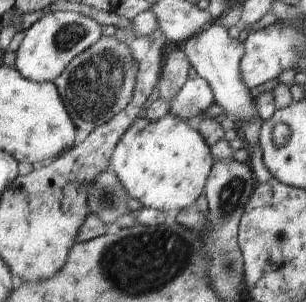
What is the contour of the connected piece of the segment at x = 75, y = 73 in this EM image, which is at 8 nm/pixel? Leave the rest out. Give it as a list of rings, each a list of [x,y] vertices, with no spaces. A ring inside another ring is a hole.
[[[115,36],[101,37],[93,47],[77,55],[52,83],[57,87],[63,104],[77,130],[92,133],[129,105],[136,85],[138,65],[129,51]]]

